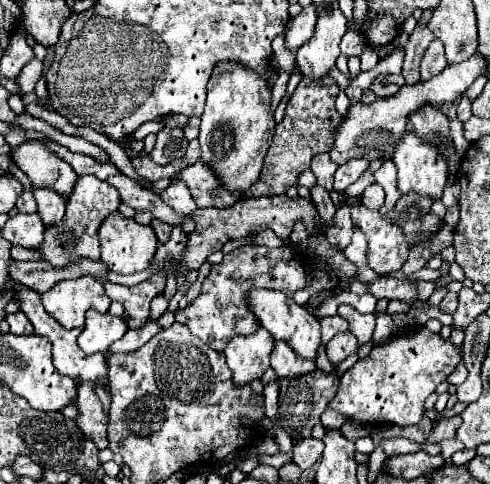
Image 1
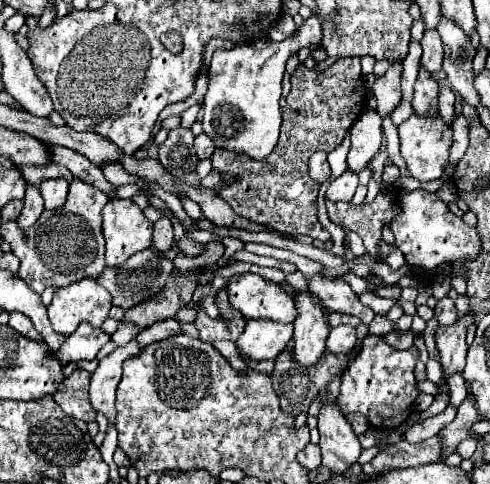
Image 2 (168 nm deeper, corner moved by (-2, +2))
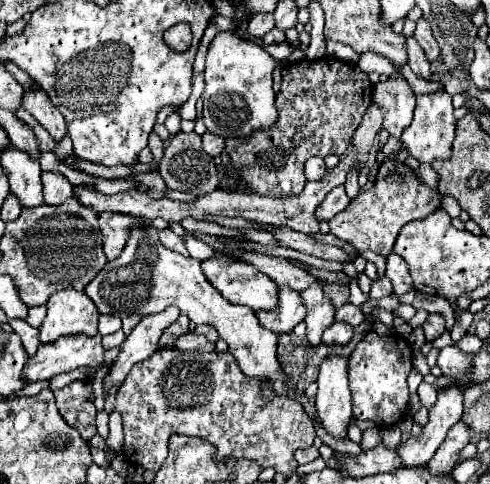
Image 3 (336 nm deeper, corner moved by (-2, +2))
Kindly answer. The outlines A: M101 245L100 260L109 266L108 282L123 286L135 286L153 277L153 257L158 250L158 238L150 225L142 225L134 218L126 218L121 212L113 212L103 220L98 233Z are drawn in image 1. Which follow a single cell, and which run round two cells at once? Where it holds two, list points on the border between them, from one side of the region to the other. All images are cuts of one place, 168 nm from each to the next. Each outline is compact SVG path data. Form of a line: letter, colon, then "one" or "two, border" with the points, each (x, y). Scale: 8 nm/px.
A: two, border (152, 259), (145, 269), (134, 273), (121, 274), (110, 270)

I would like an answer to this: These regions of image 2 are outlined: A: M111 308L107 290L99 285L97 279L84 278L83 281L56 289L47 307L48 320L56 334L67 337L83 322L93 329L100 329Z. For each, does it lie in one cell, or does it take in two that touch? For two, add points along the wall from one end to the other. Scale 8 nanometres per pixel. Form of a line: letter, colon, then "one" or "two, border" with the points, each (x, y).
A: one

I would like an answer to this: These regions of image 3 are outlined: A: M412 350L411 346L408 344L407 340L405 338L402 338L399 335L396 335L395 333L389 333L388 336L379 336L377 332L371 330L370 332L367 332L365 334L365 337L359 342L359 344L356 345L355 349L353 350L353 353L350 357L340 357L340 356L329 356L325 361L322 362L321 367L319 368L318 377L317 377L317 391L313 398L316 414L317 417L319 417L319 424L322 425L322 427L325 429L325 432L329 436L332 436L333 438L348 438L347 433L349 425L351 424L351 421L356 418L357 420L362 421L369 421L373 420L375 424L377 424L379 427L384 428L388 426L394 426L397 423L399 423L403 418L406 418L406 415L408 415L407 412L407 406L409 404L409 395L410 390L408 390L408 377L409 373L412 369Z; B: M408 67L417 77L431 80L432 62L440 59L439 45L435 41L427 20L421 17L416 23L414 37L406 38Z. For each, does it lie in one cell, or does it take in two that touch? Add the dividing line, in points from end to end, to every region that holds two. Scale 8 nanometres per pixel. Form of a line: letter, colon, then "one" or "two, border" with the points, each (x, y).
A: two, border (347, 358), (347, 382), (351, 395), (353, 418)
B: two, border (414, 36), (414, 39), (424, 52), (424, 56), (430, 63)

